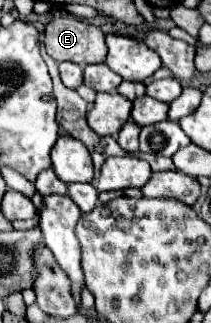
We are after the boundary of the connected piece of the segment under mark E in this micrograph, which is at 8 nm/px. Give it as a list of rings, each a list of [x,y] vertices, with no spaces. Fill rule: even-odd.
[[[75,17],[51,19],[45,27],[47,53],[57,61],[73,61],[81,67],[105,63],[107,45],[99,27]]]

